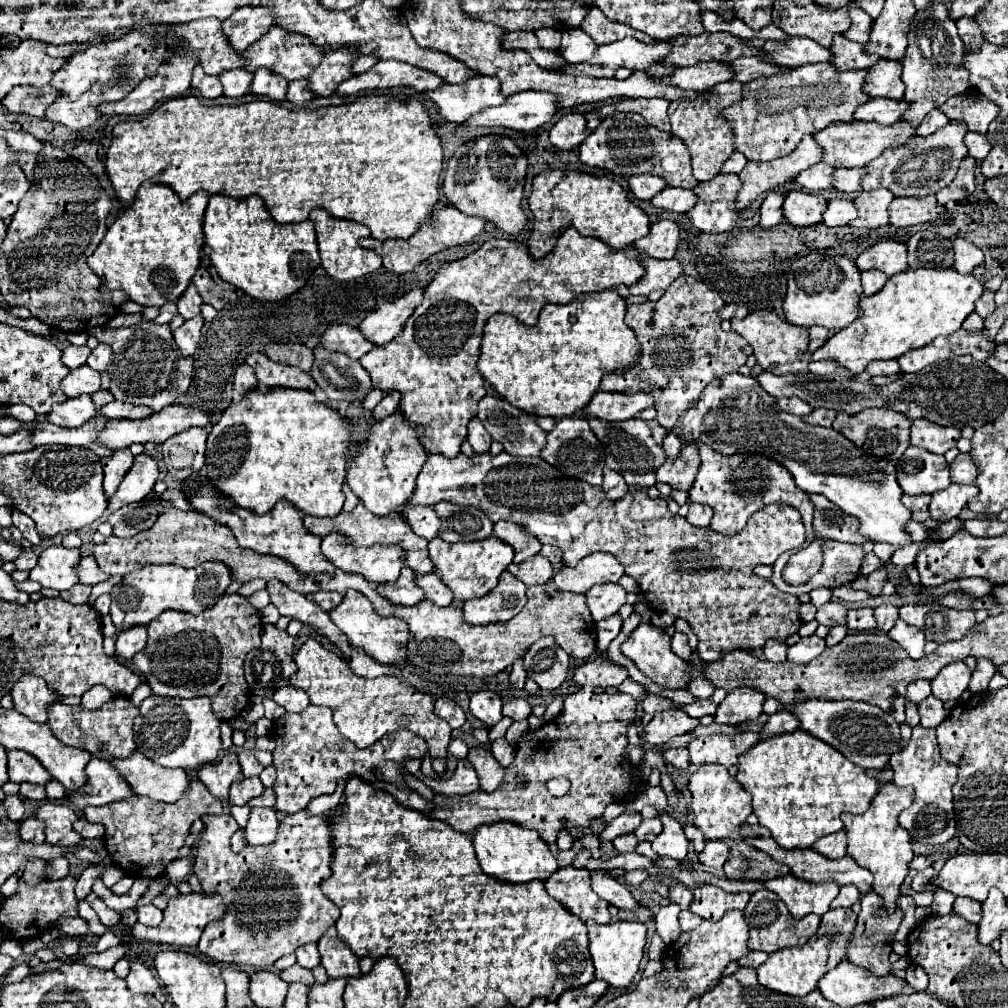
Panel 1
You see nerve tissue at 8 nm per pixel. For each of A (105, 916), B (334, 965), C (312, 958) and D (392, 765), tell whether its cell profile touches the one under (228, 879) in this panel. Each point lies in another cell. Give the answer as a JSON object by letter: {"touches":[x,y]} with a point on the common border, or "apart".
{"A":"apart","B":{"touches":[325,932]},"C":{"touches":[305,944]},"D":{"touches":[293,812]}}

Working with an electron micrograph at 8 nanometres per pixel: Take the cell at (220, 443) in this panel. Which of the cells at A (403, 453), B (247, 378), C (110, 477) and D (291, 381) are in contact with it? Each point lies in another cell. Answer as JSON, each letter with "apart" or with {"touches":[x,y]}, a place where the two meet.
{"A":{"touches":[348,467]},"B":{"touches":[249,390]},"C":"apart","D":{"touches":[289,387]}}

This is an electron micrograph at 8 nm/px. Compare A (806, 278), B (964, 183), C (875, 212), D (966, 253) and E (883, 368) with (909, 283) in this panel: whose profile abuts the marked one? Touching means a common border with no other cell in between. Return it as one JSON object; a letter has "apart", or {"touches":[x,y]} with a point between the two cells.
{"A":{"touches":[854,319]},"B":"apart","C":"apart","D":{"touches":[959,272]},"E":{"touches":[879,360]}}

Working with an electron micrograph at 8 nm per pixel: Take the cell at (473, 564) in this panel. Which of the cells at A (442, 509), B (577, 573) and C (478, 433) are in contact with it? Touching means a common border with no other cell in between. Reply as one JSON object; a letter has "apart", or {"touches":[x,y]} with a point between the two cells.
{"A":{"touches":[463,541]},"B":"apart","C":"apart"}

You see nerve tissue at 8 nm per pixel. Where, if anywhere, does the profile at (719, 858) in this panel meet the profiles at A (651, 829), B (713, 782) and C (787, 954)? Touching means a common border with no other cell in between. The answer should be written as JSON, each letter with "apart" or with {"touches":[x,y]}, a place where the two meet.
{"A":"apart","B":{"touches":[716,839]},"C":"apart"}

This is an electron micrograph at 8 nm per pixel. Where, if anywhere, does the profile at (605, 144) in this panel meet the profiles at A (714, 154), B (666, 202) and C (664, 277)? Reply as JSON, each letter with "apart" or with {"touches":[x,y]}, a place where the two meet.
{"A":{"touches":[689,154]},"B":{"touches":[680,187]},"C":"apart"}

